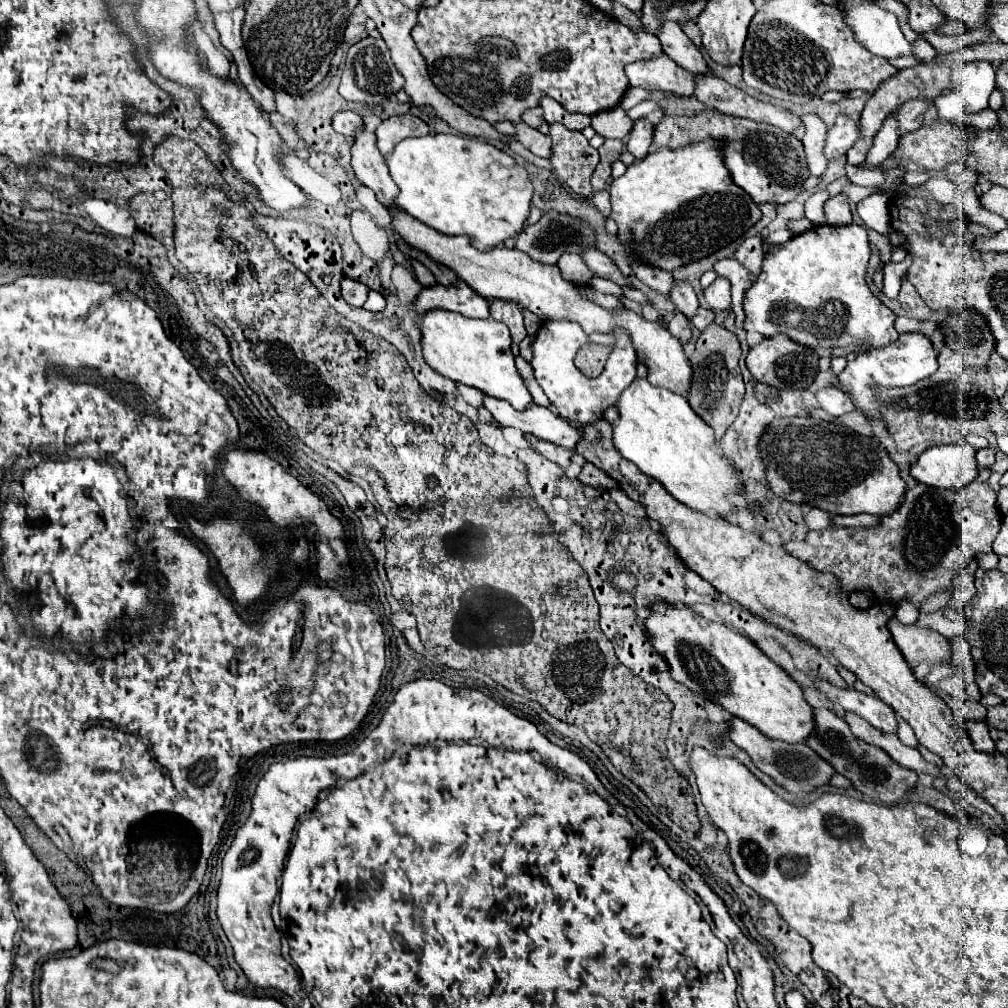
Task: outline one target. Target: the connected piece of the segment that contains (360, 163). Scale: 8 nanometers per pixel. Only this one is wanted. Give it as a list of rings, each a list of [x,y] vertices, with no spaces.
[[[359,128],[351,146],[351,156],[353,156],[351,166],[357,180],[367,188],[371,188],[383,206],[387,208],[395,206],[393,200],[399,188],[395,188],[395,182],[389,176],[385,158],[375,146],[375,132],[367,128]]]

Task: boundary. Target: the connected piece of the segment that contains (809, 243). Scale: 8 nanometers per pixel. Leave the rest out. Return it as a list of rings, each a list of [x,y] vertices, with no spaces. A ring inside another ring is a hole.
[[[859,224],[847,226],[817,226],[803,234],[793,236],[781,246],[773,246],[765,260],[755,284],[745,292],[745,330],[755,330],[765,338],[785,334],[793,342],[807,348],[847,348],[861,346],[863,350],[877,350],[893,344],[899,334],[895,330],[895,314],[873,296],[867,286],[867,264],[871,258],[867,230]]]

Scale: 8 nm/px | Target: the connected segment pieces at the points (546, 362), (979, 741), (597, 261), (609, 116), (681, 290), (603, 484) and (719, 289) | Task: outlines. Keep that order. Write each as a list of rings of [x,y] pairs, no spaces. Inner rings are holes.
[[[553,320],[553,322],[543,322],[541,330],[535,336],[531,366],[535,370],[535,378],[539,386],[543,388],[551,404],[559,410],[559,414],[571,422],[589,424],[589,422],[597,422],[603,410],[615,402],[613,396],[619,396],[619,392],[623,392],[627,384],[631,384],[631,380],[635,378],[637,356],[625,332],[617,332],[615,336],[585,334],[583,328],[575,322],[567,322],[567,320],[555,322]],[[589,342],[611,348],[611,354],[605,362],[605,370],[597,378],[587,378],[573,362],[577,356],[577,350],[581,350]]]
[[[967,722],[967,730],[969,730],[969,736],[975,744],[975,748],[979,752],[985,752],[985,754],[997,754],[995,750],[995,742],[991,740],[989,736],[989,728],[985,722]]]
[[[587,248],[587,250],[581,252],[581,258],[583,258],[583,262],[587,264],[587,268],[589,268],[593,274],[597,274],[599,278],[613,280],[613,282],[617,282],[617,284],[621,284],[621,286],[627,284],[627,280],[621,276],[621,272],[617,270],[617,266],[615,266],[603,252],[599,252],[599,250],[595,250],[595,248]]]
[[[621,106],[611,108],[607,112],[599,112],[597,116],[591,118],[591,128],[607,140],[625,140],[631,126],[633,122]]]
[[[675,282],[675,292],[671,292],[671,300],[675,308],[687,316],[687,320],[691,320],[697,314],[699,300],[687,282]]]
[[[589,462],[581,468],[581,472],[579,472],[579,480],[581,480],[585,486],[591,486],[591,488],[603,488],[603,490],[619,488],[615,482],[609,480],[609,476],[607,476],[603,470],[595,468],[595,466],[589,464]]]
[[[717,278],[707,290],[705,300],[713,312],[727,312],[731,308],[731,286],[727,278]]]

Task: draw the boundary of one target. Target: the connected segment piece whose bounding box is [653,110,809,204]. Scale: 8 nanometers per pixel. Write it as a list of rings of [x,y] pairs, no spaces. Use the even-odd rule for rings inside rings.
[[[707,112],[707,116],[699,116],[699,120],[661,120],[655,126],[653,142],[657,142],[659,148],[677,150],[689,144],[703,142],[707,138],[723,140],[723,162],[733,178],[733,182],[743,188],[755,204],[773,202],[773,204],[787,204],[791,202],[799,192],[801,184],[807,180],[809,170],[805,162],[803,144],[795,140],[791,134],[783,132],[781,128],[751,122],[747,118],[737,118],[729,114]]]

